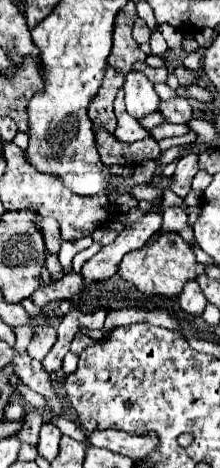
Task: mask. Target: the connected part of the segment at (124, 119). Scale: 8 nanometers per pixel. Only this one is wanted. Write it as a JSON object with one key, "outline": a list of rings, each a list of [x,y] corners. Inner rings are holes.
{"outline":[[[123,88],[120,89],[114,100],[114,112],[118,122],[118,127],[115,130],[116,138],[128,143],[150,138],[149,132],[140,126],[138,120],[128,115]]]}

